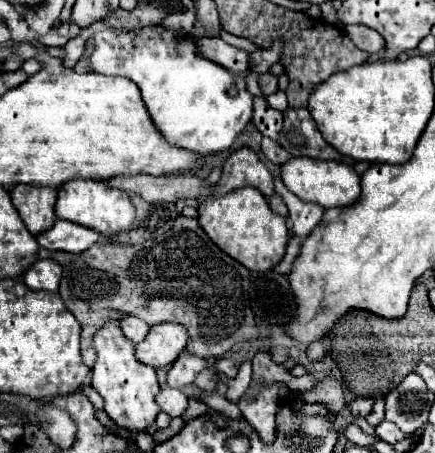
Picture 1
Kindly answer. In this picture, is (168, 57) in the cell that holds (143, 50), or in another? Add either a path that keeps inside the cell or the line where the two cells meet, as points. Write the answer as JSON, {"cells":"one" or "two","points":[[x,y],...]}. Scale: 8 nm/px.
{"cells":"one","points":[[155,64]]}

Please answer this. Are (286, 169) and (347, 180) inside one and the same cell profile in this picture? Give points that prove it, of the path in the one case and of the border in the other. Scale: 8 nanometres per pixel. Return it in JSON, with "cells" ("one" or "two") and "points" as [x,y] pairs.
{"cells":"one","points":[[304,166],[333,178]]}

